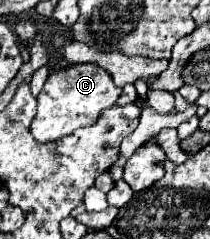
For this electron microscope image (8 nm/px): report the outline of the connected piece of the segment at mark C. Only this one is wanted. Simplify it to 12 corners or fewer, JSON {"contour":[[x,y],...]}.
{"contour":[[97,65],[53,71],[31,133],[41,143],[93,125],[121,89]]}

